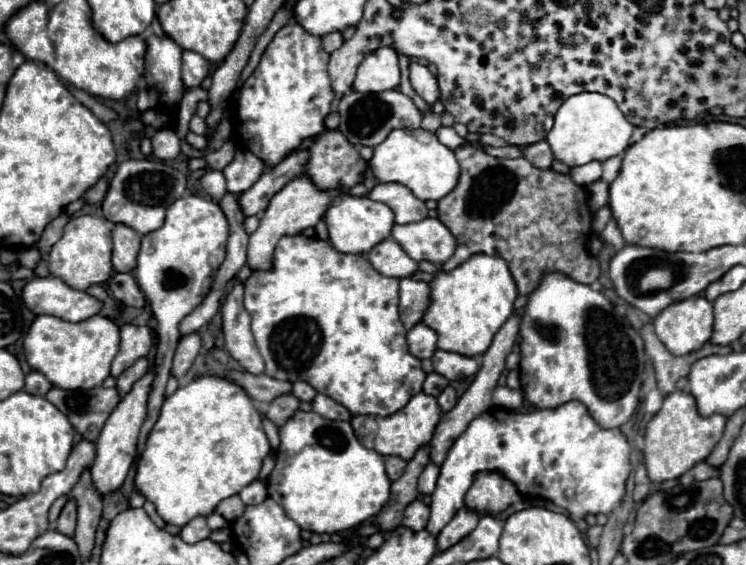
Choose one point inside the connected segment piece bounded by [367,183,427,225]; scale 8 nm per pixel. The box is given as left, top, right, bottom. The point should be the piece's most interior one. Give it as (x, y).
(407, 208)

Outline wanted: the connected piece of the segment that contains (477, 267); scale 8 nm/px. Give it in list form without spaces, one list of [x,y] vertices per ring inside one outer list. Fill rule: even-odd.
[[[477,253],[451,271],[437,271],[429,283],[431,303],[423,323],[437,333],[437,347],[467,357],[481,355],[489,349],[495,333],[511,317],[517,299],[517,287],[507,263],[501,257]]]

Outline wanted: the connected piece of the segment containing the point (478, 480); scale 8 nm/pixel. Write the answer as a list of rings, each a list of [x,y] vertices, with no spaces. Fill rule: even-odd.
[[[479,473],[465,495],[465,507],[479,515],[497,515],[521,499],[515,485],[499,473]]]

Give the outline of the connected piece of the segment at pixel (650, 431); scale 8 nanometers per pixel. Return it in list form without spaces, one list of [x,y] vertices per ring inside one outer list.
[[[673,391],[665,397],[659,413],[649,421],[645,431],[645,467],[653,485],[661,485],[667,479],[677,479],[699,461],[707,459],[713,447],[719,443],[725,429],[723,415],[701,417],[695,407],[695,397],[683,391]]]

